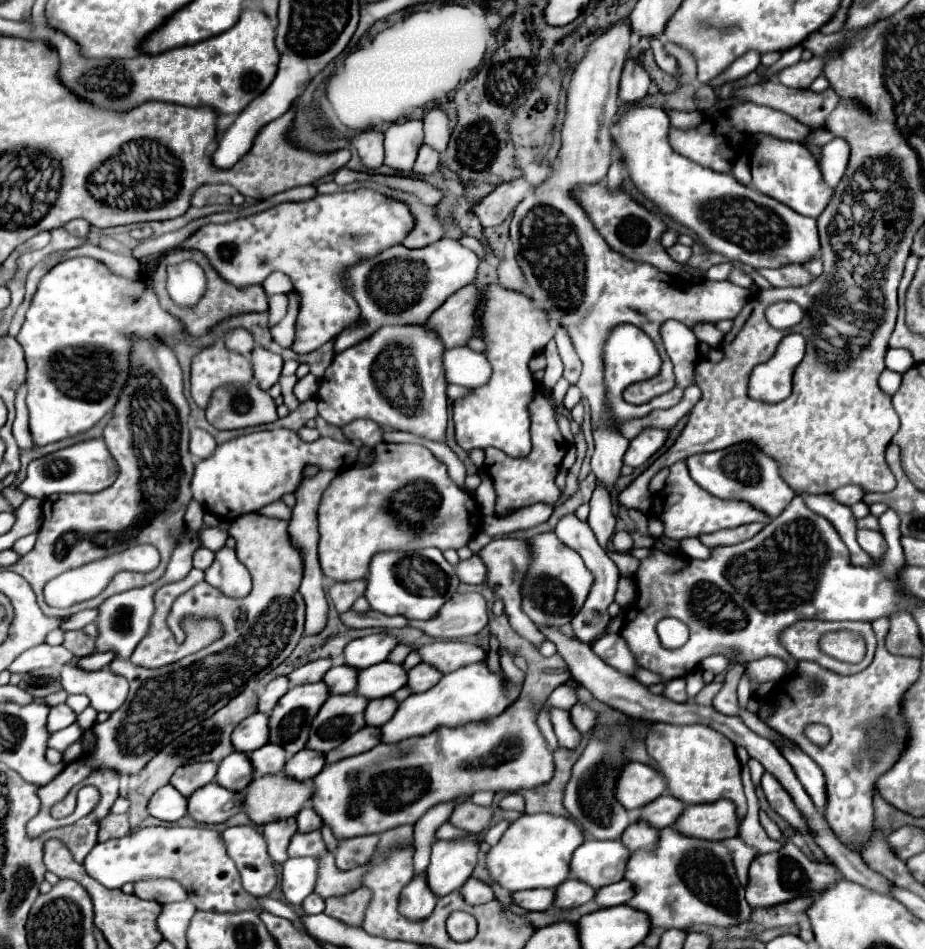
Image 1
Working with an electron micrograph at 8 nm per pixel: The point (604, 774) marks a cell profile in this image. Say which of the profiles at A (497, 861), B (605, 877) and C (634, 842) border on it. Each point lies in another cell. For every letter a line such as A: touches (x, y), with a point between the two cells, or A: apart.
A: touches (578, 825)
B: touches (603, 839)
C: touches (625, 828)

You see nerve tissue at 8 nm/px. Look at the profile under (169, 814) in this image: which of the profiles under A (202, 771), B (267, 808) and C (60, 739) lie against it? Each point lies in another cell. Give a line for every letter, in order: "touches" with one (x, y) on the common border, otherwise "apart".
A: touches (177, 790)
B: apart
C: apart

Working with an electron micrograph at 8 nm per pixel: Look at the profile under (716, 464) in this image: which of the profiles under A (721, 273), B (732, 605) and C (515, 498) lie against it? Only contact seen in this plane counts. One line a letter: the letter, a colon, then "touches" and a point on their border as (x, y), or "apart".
A: apart
B: touches (786, 507)
C: apart

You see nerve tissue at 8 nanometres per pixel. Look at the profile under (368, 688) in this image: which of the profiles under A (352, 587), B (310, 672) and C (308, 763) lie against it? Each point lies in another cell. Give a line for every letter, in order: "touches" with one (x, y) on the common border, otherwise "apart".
A: apart
B: apart
C: apart

